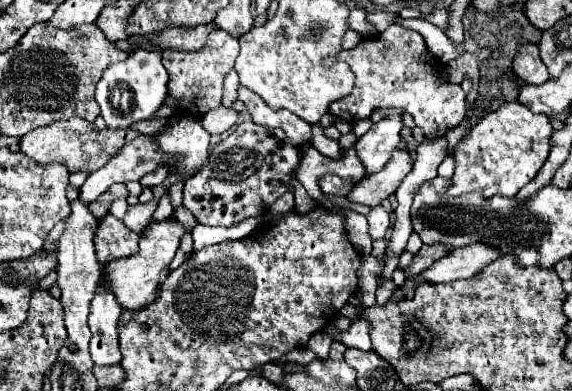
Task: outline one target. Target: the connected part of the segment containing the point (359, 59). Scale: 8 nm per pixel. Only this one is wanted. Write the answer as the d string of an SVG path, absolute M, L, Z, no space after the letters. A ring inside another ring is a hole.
M400 24L390 26L386 32L382 32L376 38L362 38L360 44L352 50L342 50L336 60L346 60L348 66L352 68L352 72L356 74L356 86L352 90L352 94L344 96L342 100L330 104L330 114L354 124L358 122L358 118L368 118L372 114L372 110L376 108L396 108L402 110L406 114L410 114L416 122L418 128L424 130L426 136L434 136L438 130L444 132L448 128L458 126L464 116L466 116L466 94L460 86L450 84L450 82L442 82L440 80L440 66L436 64L434 56L428 52L424 38L414 32L414 30L406 30Z

